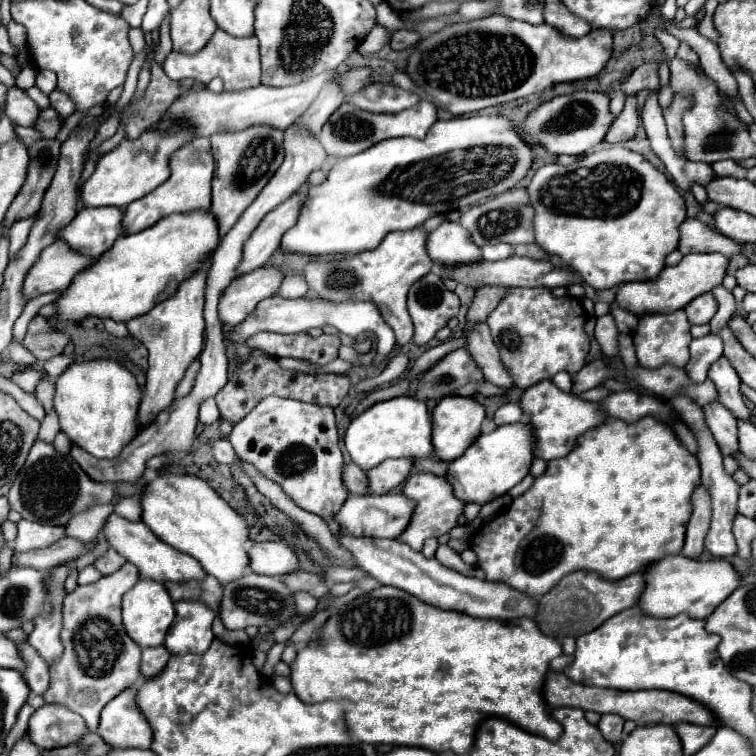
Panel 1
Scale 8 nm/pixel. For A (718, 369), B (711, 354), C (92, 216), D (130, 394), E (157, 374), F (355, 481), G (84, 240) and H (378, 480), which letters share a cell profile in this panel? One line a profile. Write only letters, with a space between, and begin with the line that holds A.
A
B
C G
D
E
F
H

